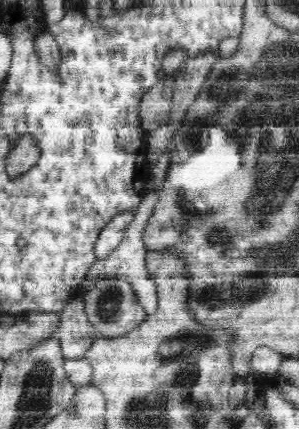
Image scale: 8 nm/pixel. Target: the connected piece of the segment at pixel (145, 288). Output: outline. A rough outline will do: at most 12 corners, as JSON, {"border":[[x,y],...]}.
{"border":[[146,190],[123,241],[97,259],[81,286],[103,278],[132,285],[147,315],[156,312],[156,283],[146,268],[142,235],[158,199]]}

